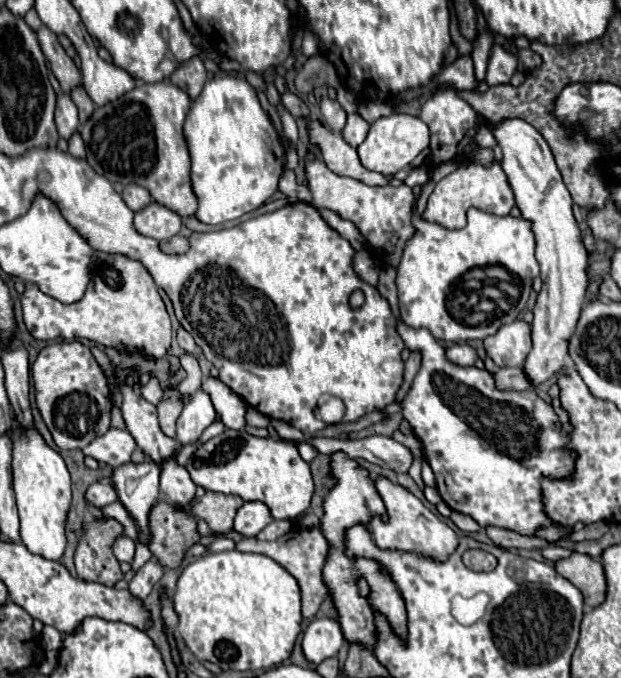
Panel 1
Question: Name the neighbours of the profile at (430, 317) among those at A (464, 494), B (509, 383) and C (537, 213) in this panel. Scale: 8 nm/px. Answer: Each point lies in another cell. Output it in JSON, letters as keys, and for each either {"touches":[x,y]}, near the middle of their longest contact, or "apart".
{"A":{"touches":[423,328]},"B":"apart","C":{"touches":[534,240]}}

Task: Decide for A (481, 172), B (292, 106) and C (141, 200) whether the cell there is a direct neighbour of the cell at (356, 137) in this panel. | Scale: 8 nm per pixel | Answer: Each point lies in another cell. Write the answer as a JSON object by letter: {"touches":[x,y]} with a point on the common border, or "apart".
{"A":"apart","B":"apart","C":"apart"}

